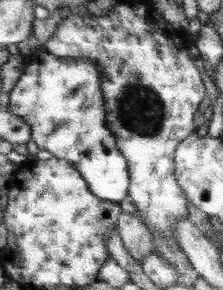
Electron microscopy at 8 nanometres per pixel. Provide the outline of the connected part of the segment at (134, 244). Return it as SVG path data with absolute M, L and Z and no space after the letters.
M123 211L119 217L117 233L123 239L130 255L140 262L154 251L152 232L139 216Z

